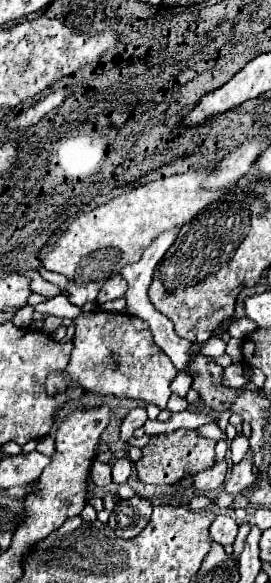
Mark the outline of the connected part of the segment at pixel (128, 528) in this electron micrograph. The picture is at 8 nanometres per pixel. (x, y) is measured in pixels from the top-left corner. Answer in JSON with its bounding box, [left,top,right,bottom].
[108,495,152,539]

